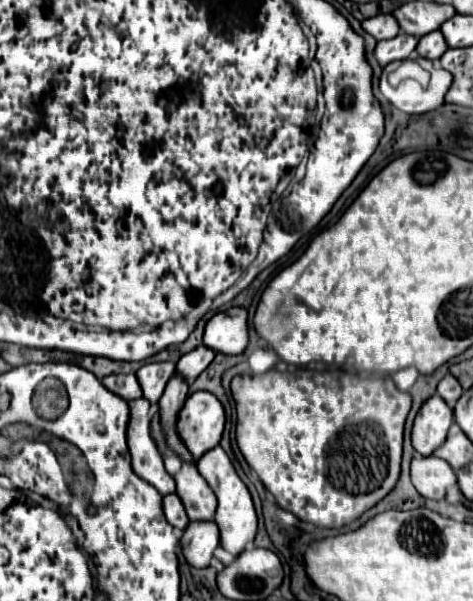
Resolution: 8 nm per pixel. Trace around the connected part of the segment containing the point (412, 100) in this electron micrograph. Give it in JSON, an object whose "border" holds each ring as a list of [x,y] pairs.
{"border":[[[399,61],[389,63],[383,69],[383,75],[379,79],[379,91],[383,93],[383,97],[395,105],[399,111],[409,113],[409,115],[423,115],[429,111],[435,111],[437,107],[443,105],[443,97],[447,93],[447,89],[453,83],[453,75],[441,67],[433,67],[431,69],[431,81],[427,85],[427,89],[423,89],[417,81],[407,79],[403,81],[399,87],[391,87],[387,83],[387,75],[399,67]]]}

